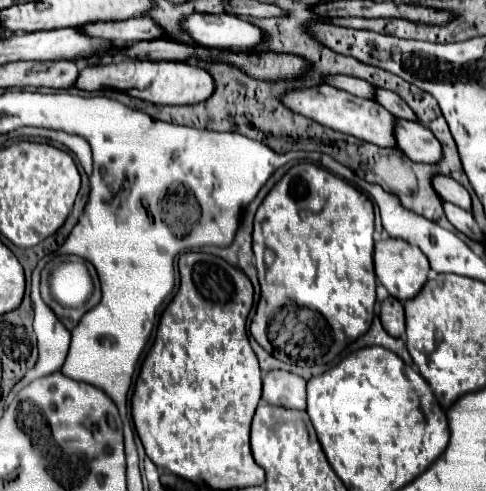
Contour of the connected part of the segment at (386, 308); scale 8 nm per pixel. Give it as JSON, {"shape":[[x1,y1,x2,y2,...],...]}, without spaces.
{"shape":[[386,298,382,302,382,310,380,310,380,320,382,320,382,326,384,330,394,336,394,338,400,338,406,330,404,326,404,306,400,300,396,298]]}

